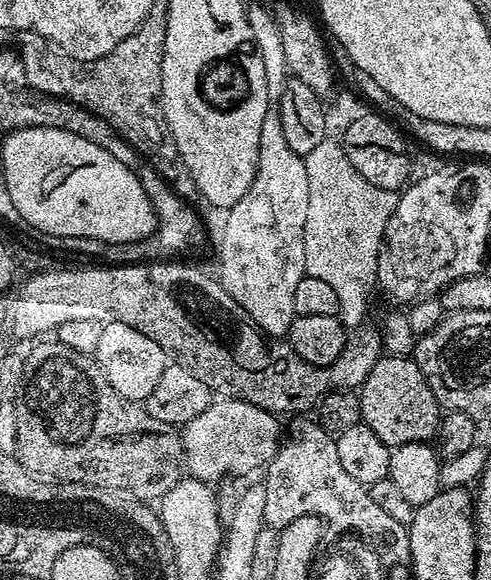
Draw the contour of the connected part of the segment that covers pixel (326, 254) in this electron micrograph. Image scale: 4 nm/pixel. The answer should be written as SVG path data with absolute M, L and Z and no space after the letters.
M326 137L319 139L304 158L310 180L310 212L304 237L305 275L325 280L338 293L346 310L360 312L372 290L375 291L377 261L398 198L393 191L380 189L366 180L350 163L343 145L335 137Z

